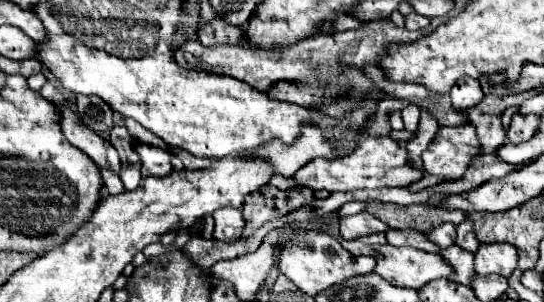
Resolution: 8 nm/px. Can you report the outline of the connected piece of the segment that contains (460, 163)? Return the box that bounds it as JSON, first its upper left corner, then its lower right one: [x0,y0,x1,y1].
[422,123,478,179]

